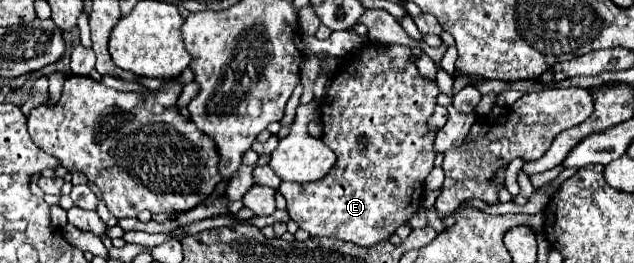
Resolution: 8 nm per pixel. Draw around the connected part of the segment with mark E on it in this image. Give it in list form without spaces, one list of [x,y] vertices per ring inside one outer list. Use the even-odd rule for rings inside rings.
[[[365,43],[363,47],[347,53],[341,63],[349,63],[341,73],[331,79],[325,99],[319,103],[323,141],[335,151],[337,163],[331,173],[315,183],[287,183],[283,181],[279,193],[287,201],[289,217],[315,237],[335,237],[351,241],[361,247],[371,247],[387,241],[395,229],[409,221],[421,207],[423,181],[433,169],[433,139],[427,119],[437,105],[439,87],[435,81],[425,79],[411,61],[407,45],[381,45]]]

